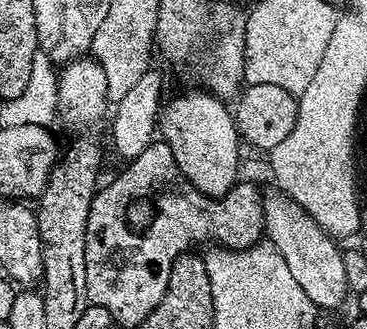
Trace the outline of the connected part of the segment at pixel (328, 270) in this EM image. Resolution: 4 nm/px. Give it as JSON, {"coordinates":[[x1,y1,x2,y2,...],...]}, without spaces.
{"coordinates":[[273,194,269,198,268,195,263,202,263,230,268,241,283,256,283,260,287,260,287,268,291,271,295,284,299,284,299,288,303,288,303,292,307,292,307,296,322,311,335,309,344,300,345,294,350,293,342,247,339,248,333,243,336,241,296,197,288,198,285,194]]}

